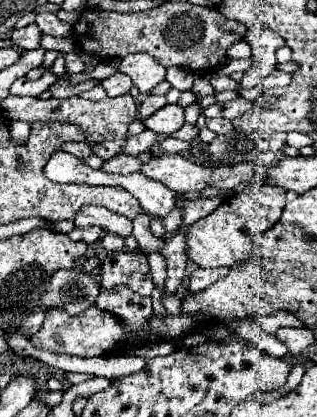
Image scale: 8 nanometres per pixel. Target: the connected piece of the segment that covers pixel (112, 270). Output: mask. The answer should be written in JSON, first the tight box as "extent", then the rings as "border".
{"extent":[100,251,154,295],"border":[[[142,251],[108,253],[102,263],[100,285],[102,289],[124,285],[138,295],[150,295],[154,289],[154,281],[150,275],[146,253]]]}

